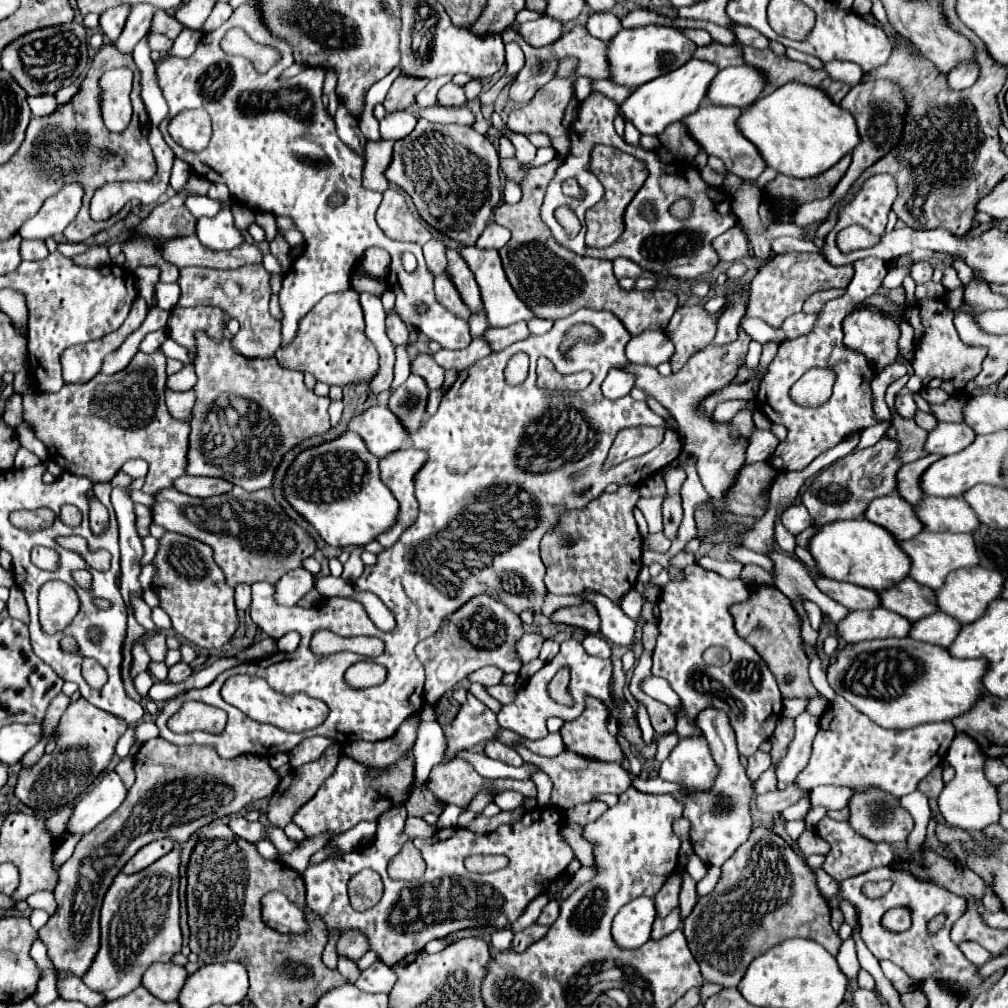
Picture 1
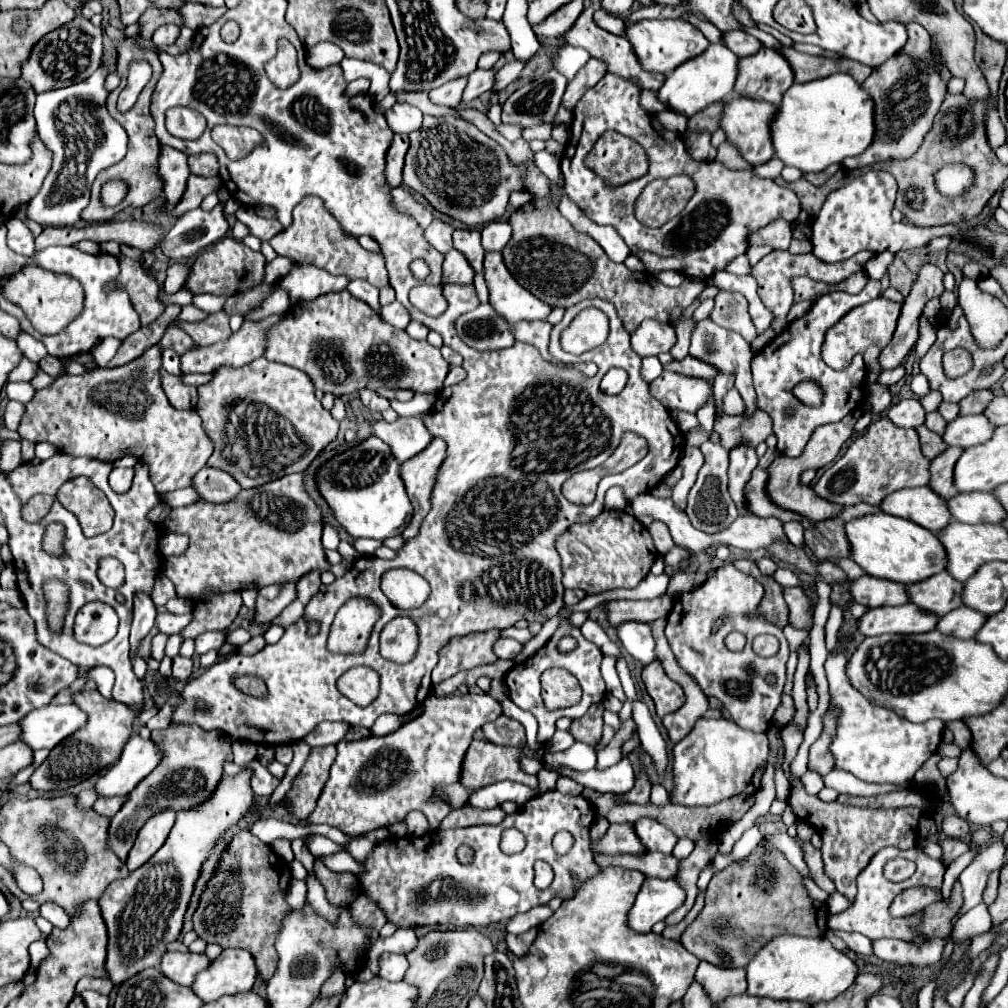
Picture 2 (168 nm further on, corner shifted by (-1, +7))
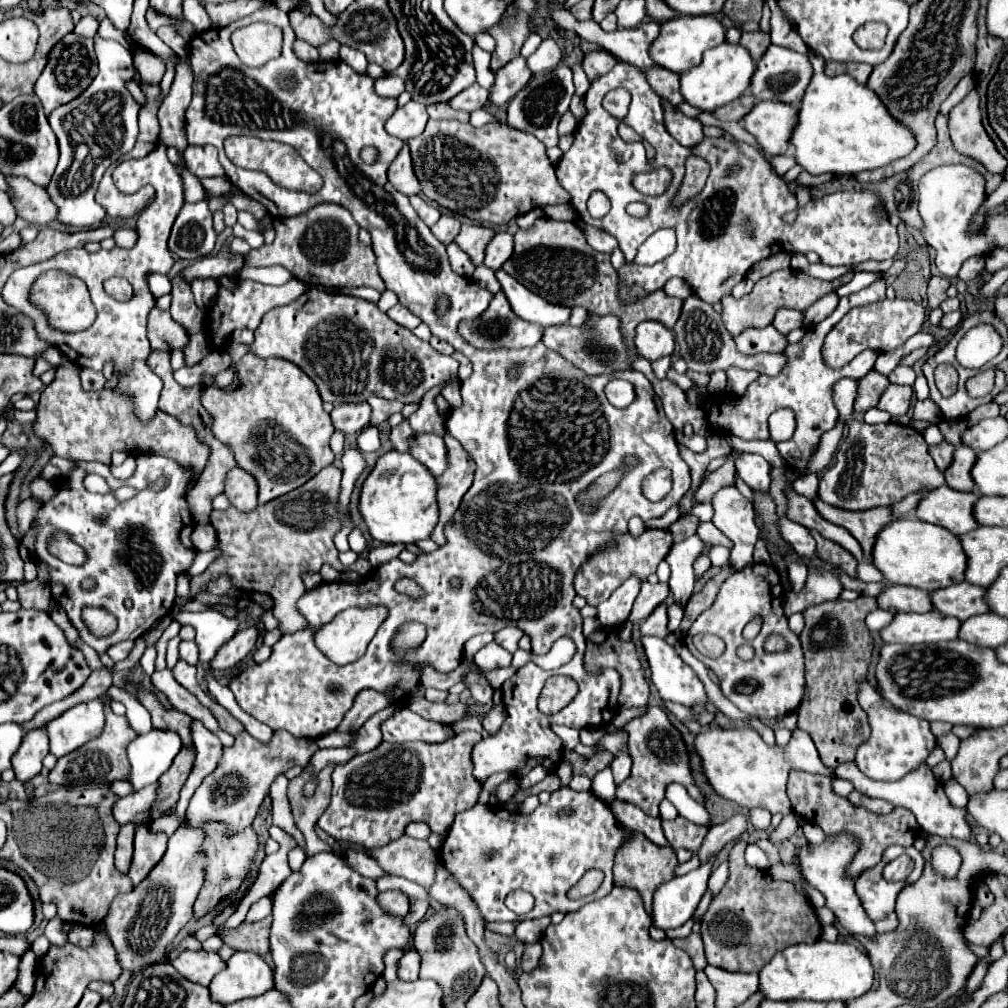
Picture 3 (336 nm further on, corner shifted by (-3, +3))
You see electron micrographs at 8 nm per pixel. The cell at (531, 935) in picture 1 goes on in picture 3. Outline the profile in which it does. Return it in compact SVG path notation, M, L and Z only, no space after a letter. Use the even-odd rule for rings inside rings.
M533 942L533 944L525 944L521 960L519 960L519 968L521 970L533 970L539 964L539 956L541 956L541 944Z

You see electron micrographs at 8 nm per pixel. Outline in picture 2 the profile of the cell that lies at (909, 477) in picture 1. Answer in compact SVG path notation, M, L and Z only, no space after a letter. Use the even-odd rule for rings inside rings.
M951 446L943 454L939 454L939 458L935 458L931 462L929 486L943 498L953 498L959 494L959 490L953 484L953 468L955 468L955 462L959 460L961 454L963 454L963 448Z

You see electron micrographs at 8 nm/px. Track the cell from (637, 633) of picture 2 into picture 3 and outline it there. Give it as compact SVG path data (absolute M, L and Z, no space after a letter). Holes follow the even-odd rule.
M641 636L641 644L643 644L643 650L645 650L647 662L649 662L651 680L653 680L653 684L659 690L659 694L661 694L663 700L677 702L677 704L683 704L683 706L693 706L697 702L705 702L713 714L717 712L717 708L709 702L709 698L705 694L705 688L703 688L701 680L697 678L697 674L691 670L691 666L687 666L677 656L677 652L663 638L657 638L657 636Z

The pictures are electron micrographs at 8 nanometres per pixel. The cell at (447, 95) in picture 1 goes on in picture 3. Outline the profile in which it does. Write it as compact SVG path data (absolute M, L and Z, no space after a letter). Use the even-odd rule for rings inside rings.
M517 56L511 62L507 62L501 70L495 72L493 90L489 92L489 100L495 106L507 104L531 78L531 72L525 64L525 58Z

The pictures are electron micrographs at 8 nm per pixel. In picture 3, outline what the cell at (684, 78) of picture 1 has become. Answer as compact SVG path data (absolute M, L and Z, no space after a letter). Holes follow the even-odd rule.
M723 42L721 46L707 50L699 66L681 74L681 94L685 102L689 102L691 106L713 112L719 106L725 106L731 100L739 98L749 88L753 72L755 72L755 62L749 56L749 52L741 44Z

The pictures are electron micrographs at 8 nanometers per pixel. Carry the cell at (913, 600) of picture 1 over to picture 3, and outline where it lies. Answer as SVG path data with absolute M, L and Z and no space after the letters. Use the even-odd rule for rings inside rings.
M959 582L947 588L939 588L931 592L933 608L945 616L955 616L957 620L967 620L969 616L987 612L987 604L983 602L985 588L973 586L967 582Z

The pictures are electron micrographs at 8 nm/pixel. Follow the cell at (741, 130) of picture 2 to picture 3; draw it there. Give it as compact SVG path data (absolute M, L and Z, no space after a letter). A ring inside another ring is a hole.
M757 102L743 118L743 128L753 134L767 156L789 152L789 138L797 124L797 110L781 102Z

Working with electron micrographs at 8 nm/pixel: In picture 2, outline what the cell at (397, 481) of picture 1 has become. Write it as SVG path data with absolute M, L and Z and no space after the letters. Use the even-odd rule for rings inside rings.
M433 438L431 446L419 454L419 458L413 458L411 462L401 464L401 472L405 478L407 494L415 506L415 514L407 530L403 532L405 540L411 540L419 534L421 522L425 520L427 512L431 510L431 492L437 482L437 474L441 470L441 464L447 456L447 444L443 438Z

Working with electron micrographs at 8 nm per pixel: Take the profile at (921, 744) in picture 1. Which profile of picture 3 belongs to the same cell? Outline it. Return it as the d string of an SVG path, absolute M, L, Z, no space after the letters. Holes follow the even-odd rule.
M861 680L857 684L857 696L859 696L861 708L867 714L869 726L871 726L869 740L865 740L861 746L857 746L857 752L855 752L857 768L873 780L897 782L905 774L909 774L909 770L915 770L917 766L925 764L927 756L937 746L937 740L931 732L929 722L893 708L889 702L885 702L879 696L879 692L867 680Z

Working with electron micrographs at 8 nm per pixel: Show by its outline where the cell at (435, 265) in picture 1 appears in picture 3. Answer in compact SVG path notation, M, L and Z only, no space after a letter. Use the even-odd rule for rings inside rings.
M441 216L439 222L431 230L433 230L435 238L447 246L459 234L459 228L461 228L461 222L455 216Z

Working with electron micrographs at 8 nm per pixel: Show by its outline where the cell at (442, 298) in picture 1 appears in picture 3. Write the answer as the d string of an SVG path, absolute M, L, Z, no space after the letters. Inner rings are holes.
M451 242L451 244L447 246L447 254L449 254L449 262L451 262L453 272L455 272L455 274L461 274L461 276L465 276L465 278L471 278L471 274L475 272L475 266L473 266L471 258L469 258L455 242Z

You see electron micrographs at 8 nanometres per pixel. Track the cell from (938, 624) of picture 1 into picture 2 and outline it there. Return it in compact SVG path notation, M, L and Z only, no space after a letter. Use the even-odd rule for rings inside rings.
M961 606L959 610L953 610L945 614L943 618L939 618L937 628L947 636L955 636L961 640L973 640L977 632L983 628L983 622L987 622L987 616L983 616L981 612L969 606Z

